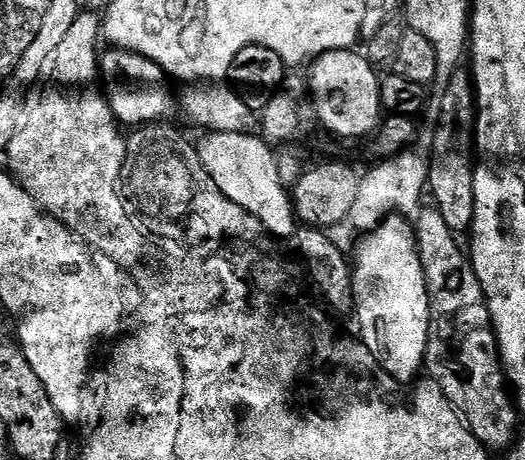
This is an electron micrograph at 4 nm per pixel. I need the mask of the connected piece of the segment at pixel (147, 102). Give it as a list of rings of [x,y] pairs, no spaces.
[[[110,49],[107,52],[107,55],[105,52],[100,59],[100,79],[115,120],[122,125],[127,123],[130,129],[169,120],[174,107],[176,111],[176,99],[175,96],[174,99],[170,96],[170,91],[166,88],[168,79],[162,68],[135,51]]]

